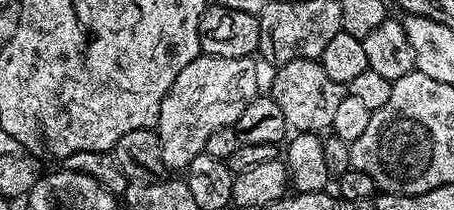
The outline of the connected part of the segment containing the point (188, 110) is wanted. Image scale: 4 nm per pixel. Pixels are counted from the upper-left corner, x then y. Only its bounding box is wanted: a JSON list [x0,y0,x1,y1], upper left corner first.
[157,54,260,172]

